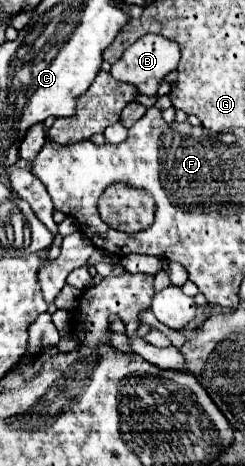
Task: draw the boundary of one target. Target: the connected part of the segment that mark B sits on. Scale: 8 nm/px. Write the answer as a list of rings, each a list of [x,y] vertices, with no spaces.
[[[146,35],[146,37],[138,39],[134,45],[130,45],[130,49],[124,51],[122,59],[112,65],[112,77],[116,81],[138,87],[138,91],[148,97],[154,97],[160,83],[164,81],[164,77],[178,67],[178,61],[180,61],[180,49],[174,41],[168,41],[160,35]]]

